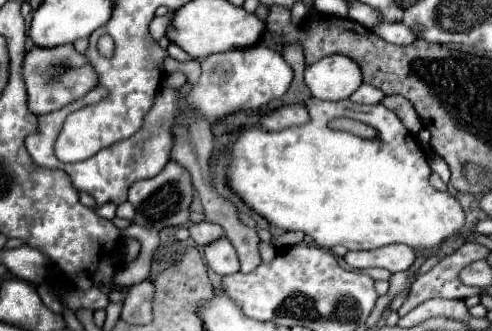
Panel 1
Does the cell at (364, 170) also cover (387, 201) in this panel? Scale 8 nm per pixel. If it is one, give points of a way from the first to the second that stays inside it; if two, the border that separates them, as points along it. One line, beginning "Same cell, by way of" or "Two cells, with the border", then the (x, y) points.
Same cell, by way of (373, 190)

